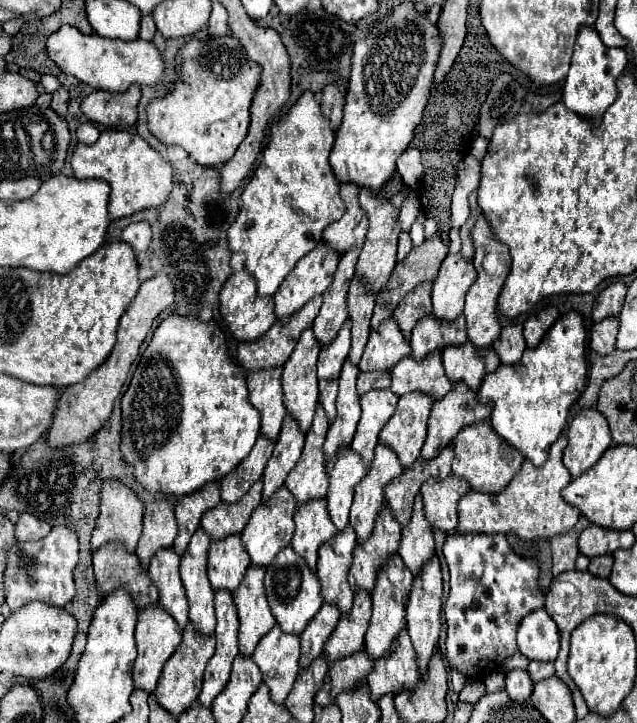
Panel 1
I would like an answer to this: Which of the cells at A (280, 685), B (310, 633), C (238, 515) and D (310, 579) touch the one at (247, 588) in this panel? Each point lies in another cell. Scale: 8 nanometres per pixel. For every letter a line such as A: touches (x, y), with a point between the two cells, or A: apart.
A: touches (261, 639)
B: apart
C: apart
D: touches (266, 597)

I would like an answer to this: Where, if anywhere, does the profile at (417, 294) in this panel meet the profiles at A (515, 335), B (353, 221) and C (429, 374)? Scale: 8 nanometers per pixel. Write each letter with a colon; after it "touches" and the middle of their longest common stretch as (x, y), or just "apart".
A: apart
B: apart
C: apart

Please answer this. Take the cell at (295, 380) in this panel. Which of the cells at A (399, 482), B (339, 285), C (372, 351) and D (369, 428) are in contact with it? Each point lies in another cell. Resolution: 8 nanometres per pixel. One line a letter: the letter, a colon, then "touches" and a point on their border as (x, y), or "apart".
A: apart
B: touches (315, 335)
C: apart
D: apart

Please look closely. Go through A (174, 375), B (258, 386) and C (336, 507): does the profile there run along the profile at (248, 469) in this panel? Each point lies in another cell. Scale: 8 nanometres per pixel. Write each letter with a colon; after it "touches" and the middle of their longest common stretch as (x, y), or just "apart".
A: touches (242, 459)
B: touches (267, 436)
C: apart

